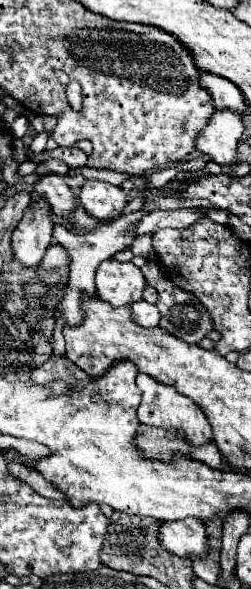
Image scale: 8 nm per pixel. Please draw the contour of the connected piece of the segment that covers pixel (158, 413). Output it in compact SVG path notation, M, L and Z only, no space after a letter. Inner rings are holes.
M139 374L137 386L143 392L143 398L141 398L141 404L139 404L139 410L137 410L141 424L159 426L159 428L167 428L167 430L181 430L187 436L187 440L191 440L193 444L205 444L213 438L211 426L209 426L203 410L197 408L197 404L193 400L187 400L187 396L177 392L175 386L155 382L155 378L149 376L149 374Z

